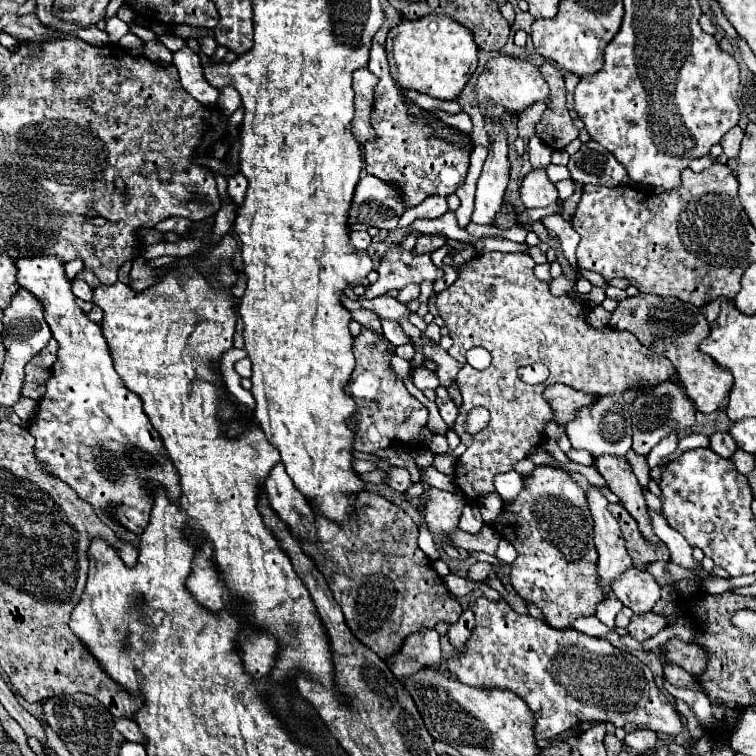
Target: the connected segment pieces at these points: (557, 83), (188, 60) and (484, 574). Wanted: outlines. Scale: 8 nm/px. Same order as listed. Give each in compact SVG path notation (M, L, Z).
M545 61L541 65L541 75L549 83L551 105L543 113L535 131L537 131L537 137L545 145L549 145L553 149L563 149L569 141L577 139L577 135L579 135L579 129L573 125L573 119L565 105L565 93L567 93L565 81L563 81L561 71L551 61Z
M183 47L173 53L173 65L179 69L181 85L183 89L193 95L197 101L201 101L207 107L215 107L219 99L217 87L213 87L203 73L203 65L197 53L193 53L189 47Z
M475 563L469 569L469 579L473 579L473 581L485 581L491 575L491 571L493 571L491 563Z

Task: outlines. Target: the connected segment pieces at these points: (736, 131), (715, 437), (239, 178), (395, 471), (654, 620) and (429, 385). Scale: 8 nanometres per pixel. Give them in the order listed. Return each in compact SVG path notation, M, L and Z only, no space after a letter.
M740 126L733 127L721 139L720 145L728 158L734 158L739 154L740 144L744 136L744 130Z
M717 431L709 439L711 439L711 449L725 459L731 459L731 455L737 451L737 443L729 431Z
M235 173L235 175L231 175L229 179L227 179L227 183L229 183L229 195L231 195L231 199L237 203L237 207L241 205L241 201L243 201L243 197L245 197L245 189L247 189L247 179L241 175L241 173Z
M393 467L389 471L389 487L393 487L395 491L403 493L407 491L407 487L411 487L413 481L411 481L411 475L407 469L399 469L399 467Z
M647 613L647 615L633 615L627 631L631 637L635 637L637 641L647 641L651 637L655 637L661 629L665 629L669 625L667 615L657 615L657 613Z
M419 365L413 369L413 383L417 389L425 391L425 389L437 389L439 387L439 379L433 371L429 371L425 365Z

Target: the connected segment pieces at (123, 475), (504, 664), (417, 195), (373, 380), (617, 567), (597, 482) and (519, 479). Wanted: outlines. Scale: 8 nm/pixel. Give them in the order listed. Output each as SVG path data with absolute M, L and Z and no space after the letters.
M39 255L39 257L21 257L17 263L17 281L21 287L31 291L45 309L45 321L51 327L53 339L59 343L59 355L53 365L53 375L47 381L47 391L39 399L39 411L31 421L29 433L35 437L35 455L45 463L49 473L55 473L61 481L71 485L75 493L93 505L95 509L117 509L117 519L121 525L133 533L141 533L149 521L151 511L151 489L145 487L145 479L151 485L163 485L169 489L173 501L179 499L179 477L175 467L169 461L159 461L139 477L135 469L131 469L131 461L127 461L127 447L137 447L147 453L163 453L163 443L159 441L159 433L153 429L149 417L143 411L143 401L125 387L123 379L113 369L113 359L109 353L109 345L103 337L103 331L97 323L93 323L83 309L77 305L77 297L71 291L71 279L65 273L65 261L57 255Z
M485 595L475 601L473 613L475 627L471 631L471 637L465 641L459 655L447 659L447 669L455 677L459 677L459 681L471 687L505 687L517 693L535 713L537 739L553 739L585 721L611 721L615 727L627 729L627 733L639 727L653 729L665 735L679 735L683 731L685 725L679 711L675 709L675 703L671 703L667 695L657 689L651 669L635 655L611 645L607 639L589 637L575 629L555 631L547 623L541 623L541 619L533 619L531 615L519 615L507 605L505 599L491 601Z
M373 41L371 45L371 57L367 67L379 77L379 85L375 87L375 109L371 113L371 125L375 125L375 131L379 133L379 141L375 145L363 147L367 173L383 181L397 183L399 189L403 191L403 199L407 207L419 205L429 195L447 197L455 193L455 189L467 177L469 153L463 153L463 149L451 149L447 141L439 141L439 137L431 137L431 129L427 129L423 121L411 121L411 115L407 113L407 107L401 101L399 87L389 75L387 51L377 41Z
M363 329L363 333L359 337L355 337L355 345L353 345L353 353L357 359L355 371L351 373L351 381L349 381L349 389L351 389L351 397L357 403L357 427L355 429L355 449L357 451L365 451L365 453L377 453L379 449L385 447L393 447L393 445L403 445L403 447L421 447L421 429L427 425L427 409L407 391L405 383L393 373L393 369L389 367L389 343L387 339L379 337L373 329Z
M591 487L591 491L587 493L587 501L595 521L595 547L599 553L599 587L603 589L603 599L607 599L607 595L611 593L611 583L633 567L633 559L627 555L625 541L615 517L611 517L611 513L607 511L607 499L595 487Z
M569 463L569 471L581 473L591 485L596 487L608 487L606 481L595 467L587 467L578 463Z
M517 471L501 473L499 477L495 477L495 489L505 501L505 505L509 505L523 491L523 475Z

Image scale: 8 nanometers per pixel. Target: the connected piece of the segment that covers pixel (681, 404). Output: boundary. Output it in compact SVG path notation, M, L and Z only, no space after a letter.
M665 381L655 385L649 393L641 393L633 401L631 423L633 423L633 451L637 455L647 455L663 437L669 433L679 433L695 425L695 403L685 393L685 387L675 381Z

